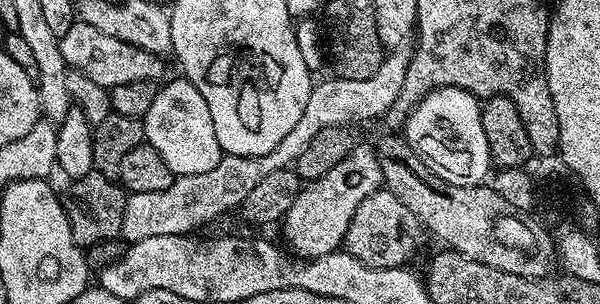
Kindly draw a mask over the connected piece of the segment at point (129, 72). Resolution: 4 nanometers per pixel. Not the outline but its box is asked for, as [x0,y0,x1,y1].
[59,20,165,88]

